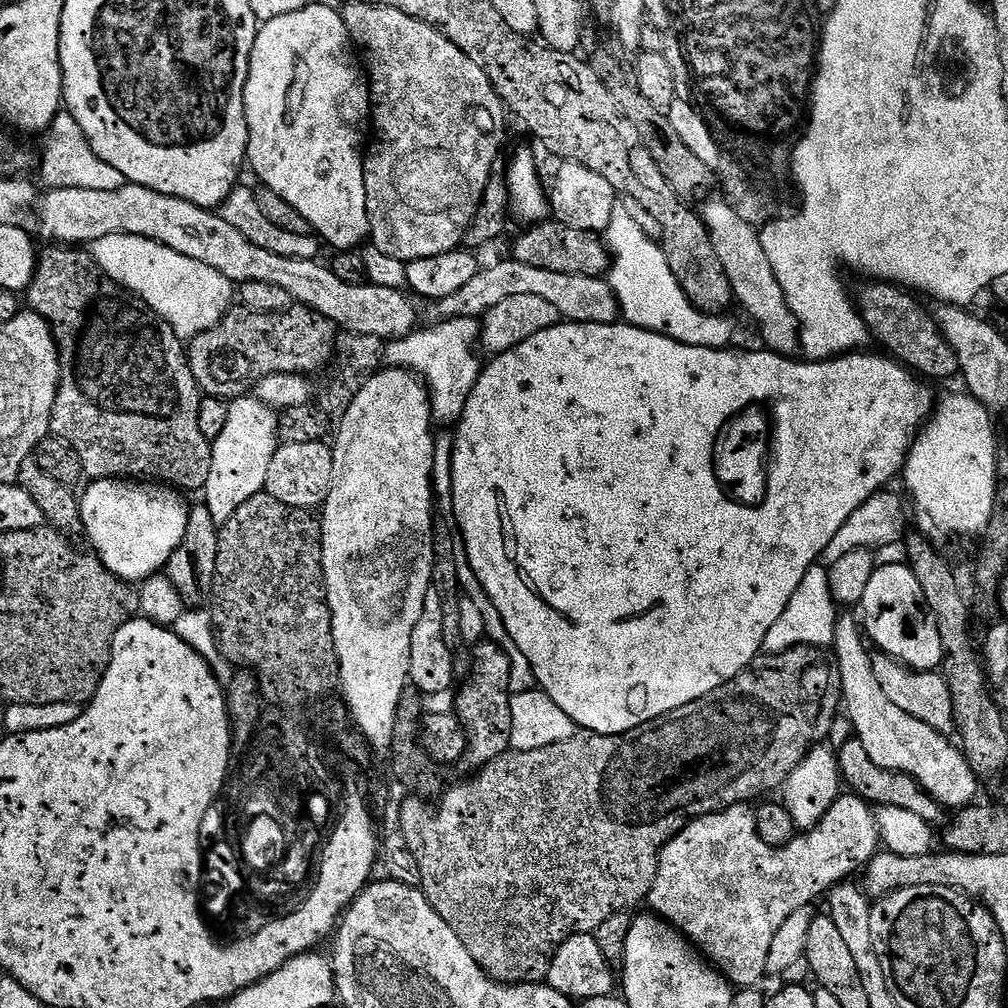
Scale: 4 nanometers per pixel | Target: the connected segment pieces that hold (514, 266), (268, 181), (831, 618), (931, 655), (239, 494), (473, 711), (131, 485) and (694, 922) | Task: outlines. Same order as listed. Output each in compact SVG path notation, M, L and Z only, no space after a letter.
M509 258L505 264L496 264L493 268L486 269L485 272L484 269L477 271L476 276L470 278L470 282L466 282L466 286L462 286L462 290L458 290L458 294L447 296L445 300L439 301L435 308L440 318L480 318L498 307L502 302L506 302L506 298L514 298L518 294L530 294L534 298L546 298L546 302L550 302L550 306L554 306L557 313L568 322L610 324L618 316L616 293L613 292L612 285L608 283L607 279L601 278L599 275L586 276L570 272L551 272L545 268L535 268L529 264L519 263L512 258Z
M316 2L309 3L308 7L303 8L302 10L298 10L294 14L282 14L282 18L274 18L273 20L265 20L263 21L262 27L257 31L256 41L254 42L254 50L252 51L252 57L250 58L250 66L248 67L248 81L246 82L246 86L244 87L244 113L246 114L246 122L248 123L248 155L246 157L247 163L252 164L252 168L254 171L260 175L260 180L264 183L263 187L274 193L276 196L280 196L287 202L288 205L293 208L297 214L301 216L302 219L308 223L309 229L321 241L325 240L328 244L333 244L334 247L340 248L336 250L352 250L357 246L355 244L363 245L365 243L366 237L369 235L370 229L368 226L368 199L366 198L366 186L364 185L364 162L365 157L363 155L360 156L360 135L364 132L364 123L369 123L370 120L370 88L367 83L362 79L362 72L356 69L356 64L352 61L352 52L354 53L353 45L350 43L350 37L348 35L348 27L344 24L344 17L341 15L339 11L335 12L332 8L327 8L324 4L316 4Z
M892 490L877 492L859 507L843 524L838 534L830 540L819 558L820 564L812 565L806 572L805 578L798 586L794 598L786 606L782 618L778 618L776 625L766 634L763 651L771 654L784 652L787 648L813 647L823 649L831 647L836 638L836 622L838 608L829 587L829 567L836 564L846 554L856 550L877 550L894 545L900 538L905 537L906 512L901 498Z
M881 563L875 569L866 597L862 601L863 608L863 631L873 645L876 643L880 647L877 649L883 655L899 660L907 668L914 668L918 672L930 672L940 668L942 638L922 594L922 586L918 586L918 578L914 578L912 569L907 563L884 565Z
M244 394L231 401L228 405L228 417L226 426L222 426L222 434L212 441L212 469L210 478L203 486L203 507L210 510L210 518L214 518L217 526L222 526L242 506L242 502L250 502L250 498L261 495L268 483L268 471L270 462L274 458L278 447L278 416L273 409L261 404L255 395Z
M485 638L471 649L473 661L479 662L478 671L467 681L469 683L456 696L454 715L464 727L468 736L466 760L475 766L483 766L497 760L509 751L512 742L512 701L510 691L504 685L512 664L504 657L504 652L492 641Z
M121 478L119 480L94 480L87 485L89 488L85 490L79 497L80 505L80 521L82 529L88 535L88 540L92 543L91 551L96 557L99 558L101 564L107 572L112 573L117 580L121 582L127 582L127 580L137 580L137 582L143 582L149 580L151 576L163 573L168 567L168 560L174 554L174 550L182 542L182 538L186 535L186 526L188 525L189 509L184 508L184 504L180 500L167 500L164 496L156 496L155 487L149 486L144 482L129 482L127 479Z
M842 794L814 828L796 835L781 848L771 848L758 838L756 814L748 804L735 804L721 812L711 812L689 820L666 847L660 849L660 861L652 889L648 892L647 907L662 920L685 936L689 944L702 953L705 960L737 989L756 988L763 976L769 975L766 958L770 942L782 922L794 910L809 907L837 884L861 871L862 866L876 855L881 847L880 831L876 825L873 805L861 796Z

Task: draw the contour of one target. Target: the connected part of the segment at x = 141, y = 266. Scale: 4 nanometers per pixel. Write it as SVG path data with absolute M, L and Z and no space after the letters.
M106 234L106 238L98 238L91 244L90 252L95 267L109 281L125 284L120 286L141 298L161 320L171 324L174 334L185 342L215 328L233 307L233 281L202 262L194 262L194 258L170 250L165 244L130 234Z

